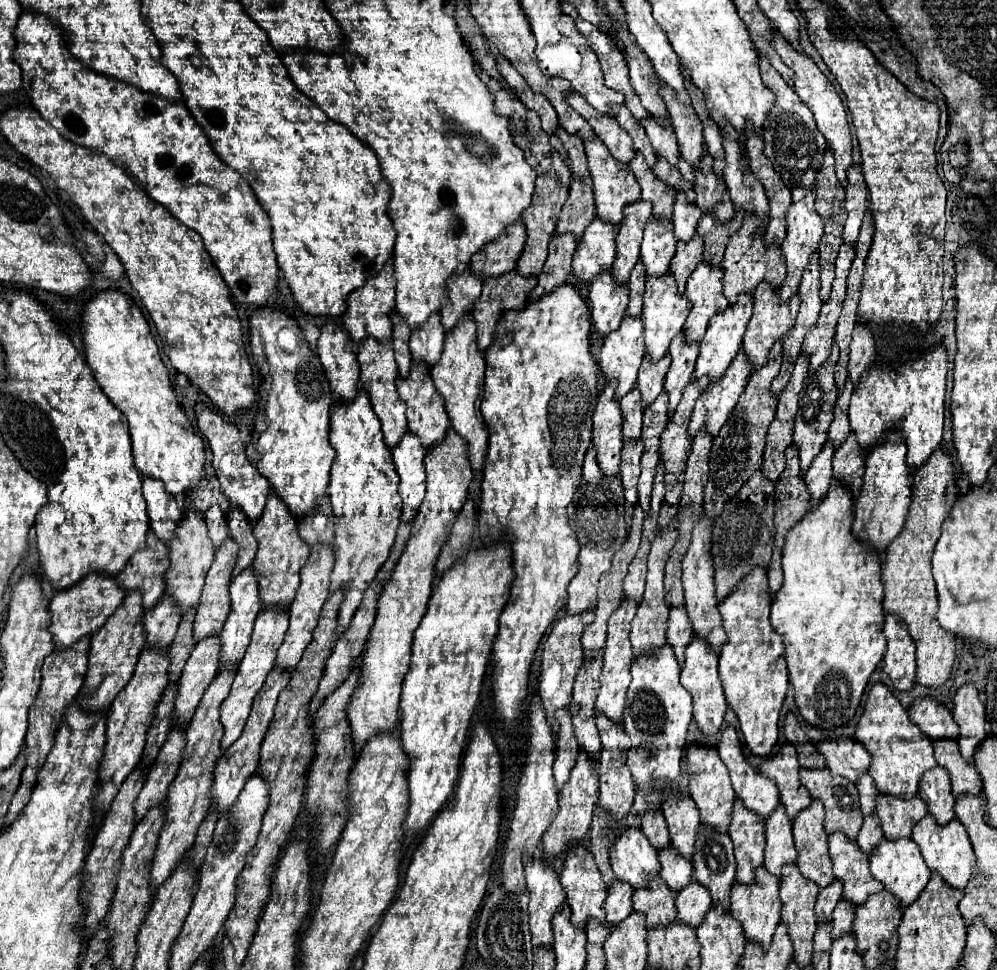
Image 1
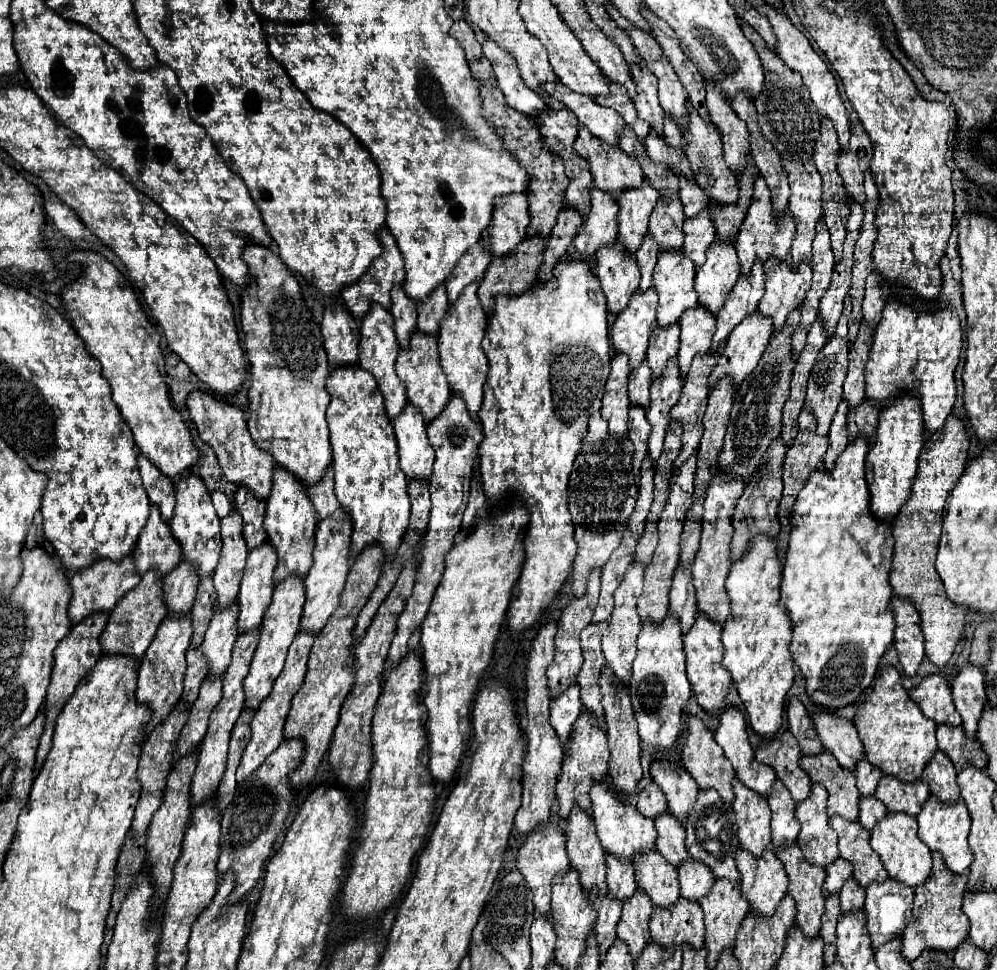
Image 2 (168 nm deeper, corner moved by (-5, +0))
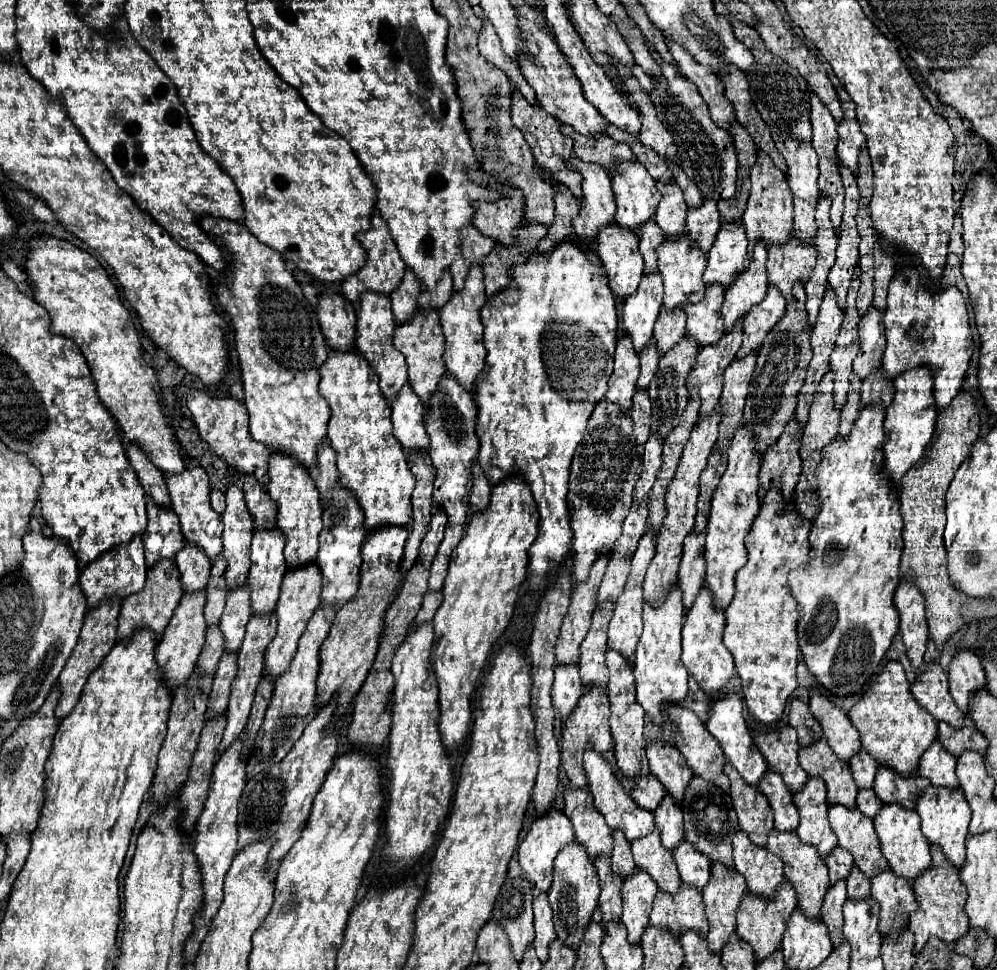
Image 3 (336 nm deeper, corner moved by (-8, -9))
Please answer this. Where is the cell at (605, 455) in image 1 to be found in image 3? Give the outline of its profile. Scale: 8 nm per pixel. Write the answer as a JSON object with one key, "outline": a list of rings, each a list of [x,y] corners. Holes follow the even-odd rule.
{"outline":[[[622,335],[616,343],[614,371],[608,379],[606,401],[616,403],[622,411],[630,411],[632,395],[636,391],[638,371],[640,371],[640,357],[636,349],[632,349],[632,341],[628,341],[628,337]]]}

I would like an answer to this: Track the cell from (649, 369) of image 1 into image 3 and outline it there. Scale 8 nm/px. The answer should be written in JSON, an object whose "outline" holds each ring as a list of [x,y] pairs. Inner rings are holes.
{"outline":[[[662,307],[654,325],[654,337],[660,355],[672,349],[672,345],[684,337],[684,309],[672,309],[672,313],[668,313],[668,309]]]}

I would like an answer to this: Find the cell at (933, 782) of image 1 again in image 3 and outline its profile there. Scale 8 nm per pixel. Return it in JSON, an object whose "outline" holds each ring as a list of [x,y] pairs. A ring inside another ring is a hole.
{"outline":[[[938,739],[924,751],[918,763],[918,775],[930,779],[932,785],[940,785],[940,787],[944,785],[952,789],[958,787],[954,769],[956,769],[956,757],[948,753]]]}

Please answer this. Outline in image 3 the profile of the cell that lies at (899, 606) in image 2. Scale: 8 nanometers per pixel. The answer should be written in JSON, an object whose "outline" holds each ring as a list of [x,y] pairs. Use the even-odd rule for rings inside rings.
{"outline":[[[902,579],[894,595],[894,605],[900,613],[900,633],[902,633],[908,657],[914,667],[920,667],[926,651],[926,643],[928,643],[924,595],[910,581]]]}

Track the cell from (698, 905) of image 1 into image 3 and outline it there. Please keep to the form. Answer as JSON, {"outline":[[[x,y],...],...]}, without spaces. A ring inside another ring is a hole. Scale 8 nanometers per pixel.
{"outline":[[[682,841],[674,849],[674,859],[682,877],[682,883],[704,887],[710,877],[710,861],[702,853],[696,853],[696,847],[690,845],[690,841]]]}

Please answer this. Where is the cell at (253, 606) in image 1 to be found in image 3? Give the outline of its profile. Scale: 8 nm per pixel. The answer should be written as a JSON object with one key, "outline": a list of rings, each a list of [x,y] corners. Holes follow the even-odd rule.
{"outline":[[[258,529],[252,537],[252,567],[248,573],[248,585],[252,589],[252,611],[270,613],[280,595],[282,577],[288,569],[284,565],[284,535],[280,529]]]}

